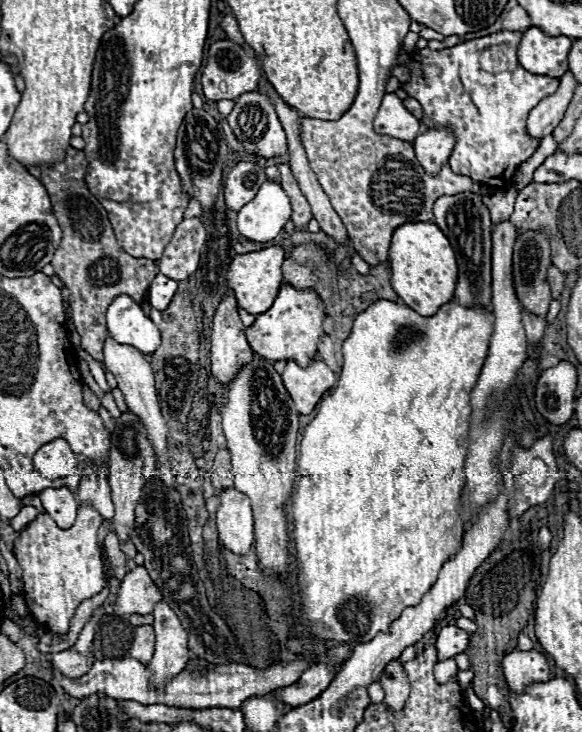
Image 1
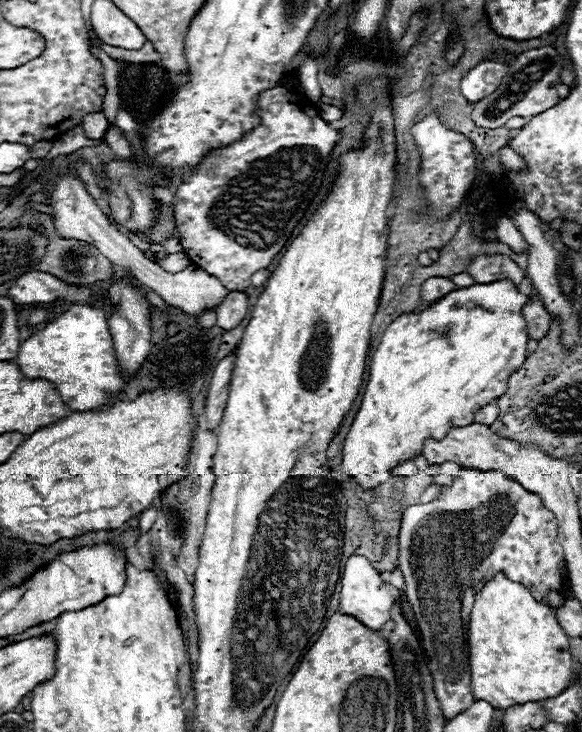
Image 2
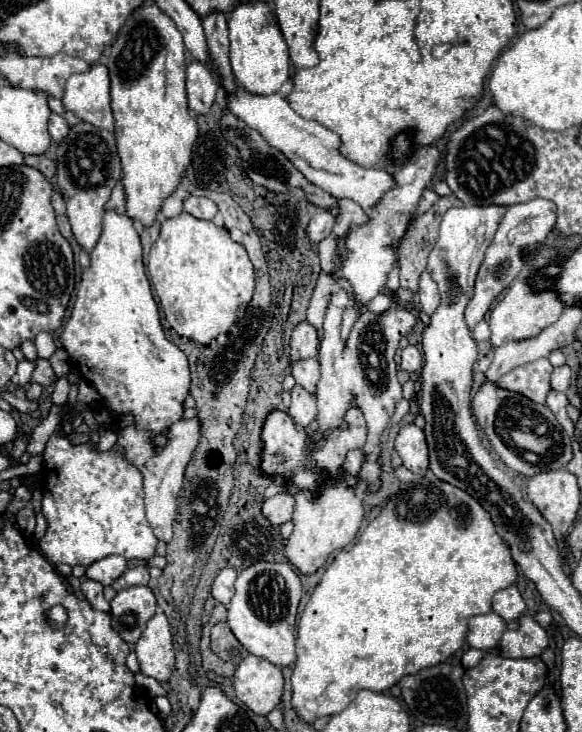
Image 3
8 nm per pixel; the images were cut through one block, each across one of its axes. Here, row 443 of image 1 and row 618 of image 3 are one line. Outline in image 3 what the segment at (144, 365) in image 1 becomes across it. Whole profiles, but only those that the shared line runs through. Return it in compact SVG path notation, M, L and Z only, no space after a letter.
M156 614L146 622L146 628L134 644L140 672L156 678L158 682L168 680L174 670L174 648L170 624L164 614Z

